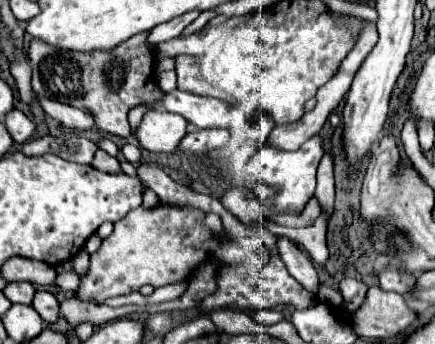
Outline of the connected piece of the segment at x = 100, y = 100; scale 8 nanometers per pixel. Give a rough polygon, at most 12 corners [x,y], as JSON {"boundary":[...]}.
{"boundary":[[149,33],[113,51],[31,39],[31,87],[129,137],[131,107],[161,103]]}

